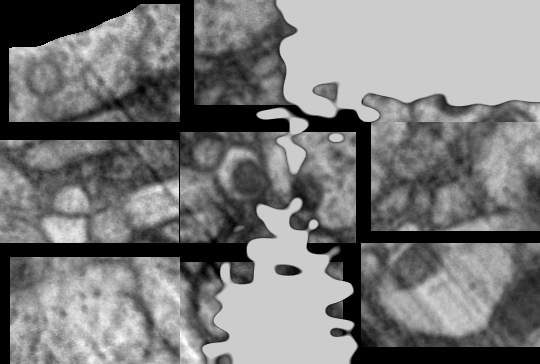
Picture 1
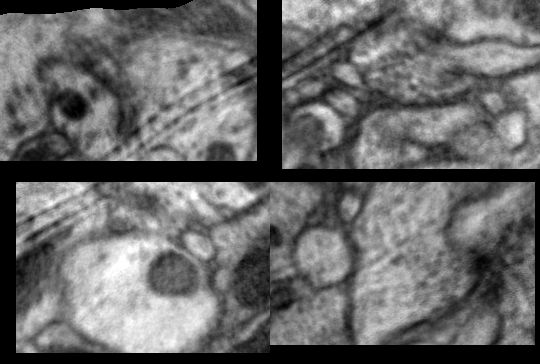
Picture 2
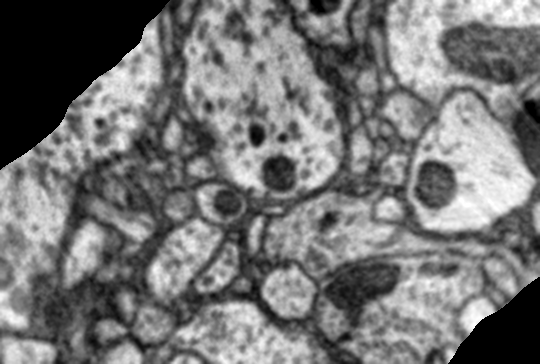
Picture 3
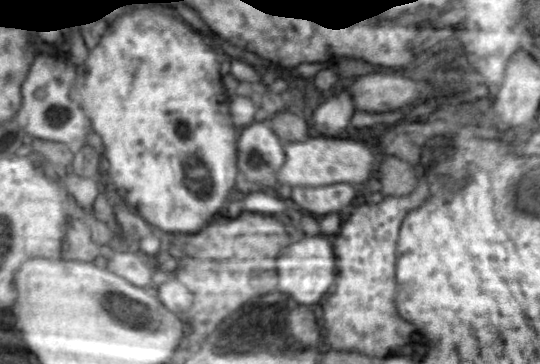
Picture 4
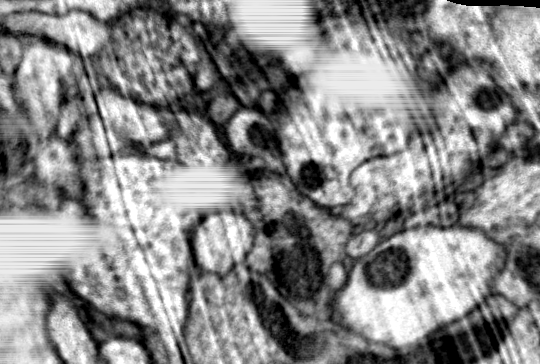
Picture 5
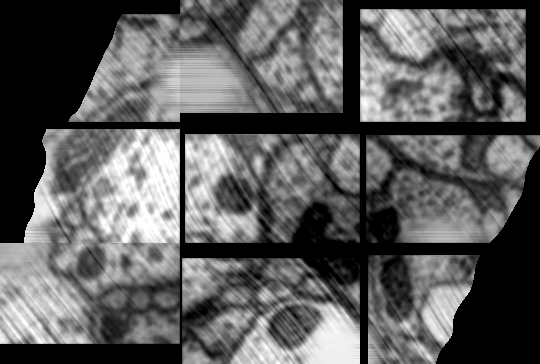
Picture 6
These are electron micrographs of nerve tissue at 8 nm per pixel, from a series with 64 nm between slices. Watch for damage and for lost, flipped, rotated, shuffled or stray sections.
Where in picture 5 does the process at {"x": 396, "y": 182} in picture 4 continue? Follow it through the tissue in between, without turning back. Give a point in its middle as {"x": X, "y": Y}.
{"x": 91, "y": 140}

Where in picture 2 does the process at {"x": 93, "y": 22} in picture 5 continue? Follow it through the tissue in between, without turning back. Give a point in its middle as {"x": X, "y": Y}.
{"x": 492, "y": 58}

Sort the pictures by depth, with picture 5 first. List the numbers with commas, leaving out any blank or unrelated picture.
5, 2, 6, 1, 3, 4

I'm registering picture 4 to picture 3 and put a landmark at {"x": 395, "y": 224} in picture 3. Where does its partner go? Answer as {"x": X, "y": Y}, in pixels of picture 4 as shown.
{"x": 183, "y": 313}

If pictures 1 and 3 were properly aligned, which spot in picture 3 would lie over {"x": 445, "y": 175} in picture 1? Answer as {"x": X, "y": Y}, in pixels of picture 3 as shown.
{"x": 380, "y": 95}

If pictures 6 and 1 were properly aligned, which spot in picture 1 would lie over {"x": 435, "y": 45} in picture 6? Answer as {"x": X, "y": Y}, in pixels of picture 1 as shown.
{"x": 120, "y": 349}

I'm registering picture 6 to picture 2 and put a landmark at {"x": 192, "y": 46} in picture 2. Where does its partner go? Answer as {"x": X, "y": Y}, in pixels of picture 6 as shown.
{"x": 125, "y": 152}

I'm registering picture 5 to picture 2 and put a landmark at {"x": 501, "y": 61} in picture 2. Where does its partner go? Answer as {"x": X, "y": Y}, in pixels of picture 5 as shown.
{"x": 77, "y": 36}

